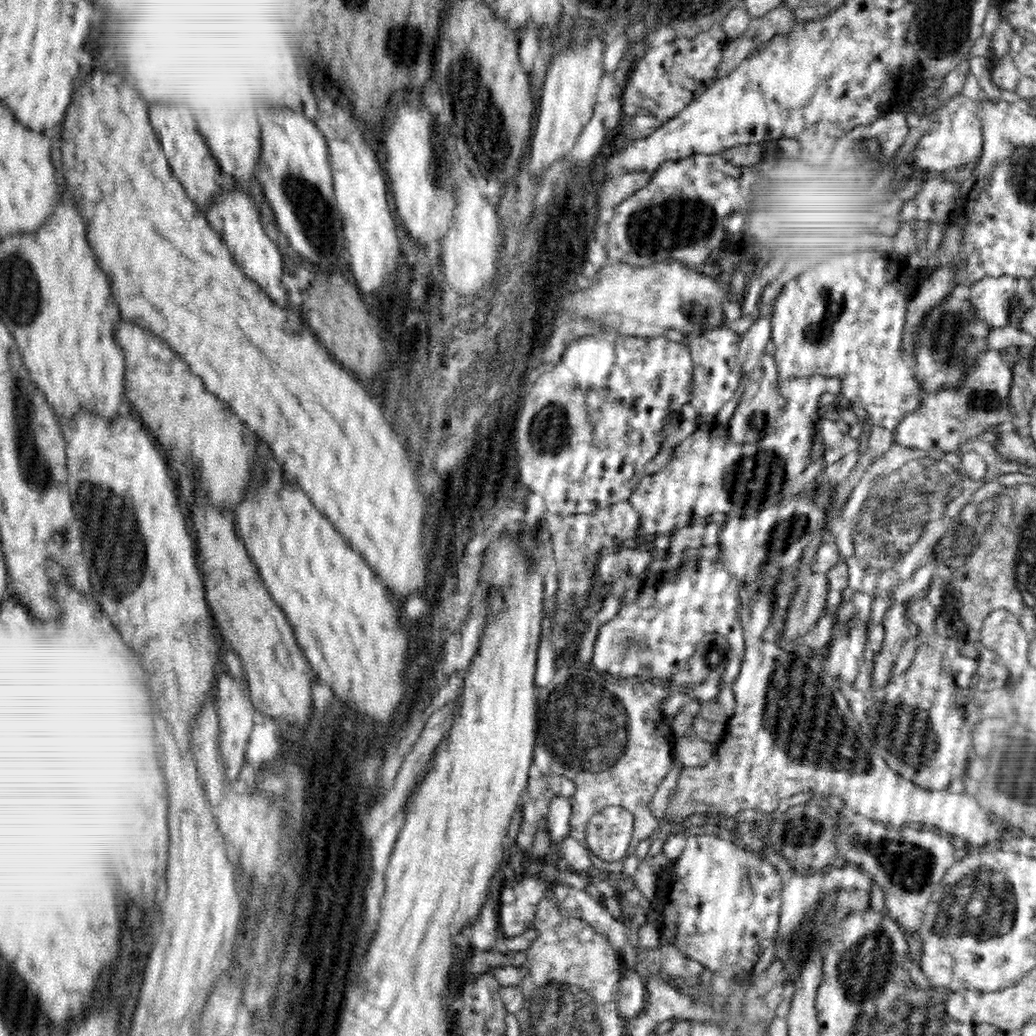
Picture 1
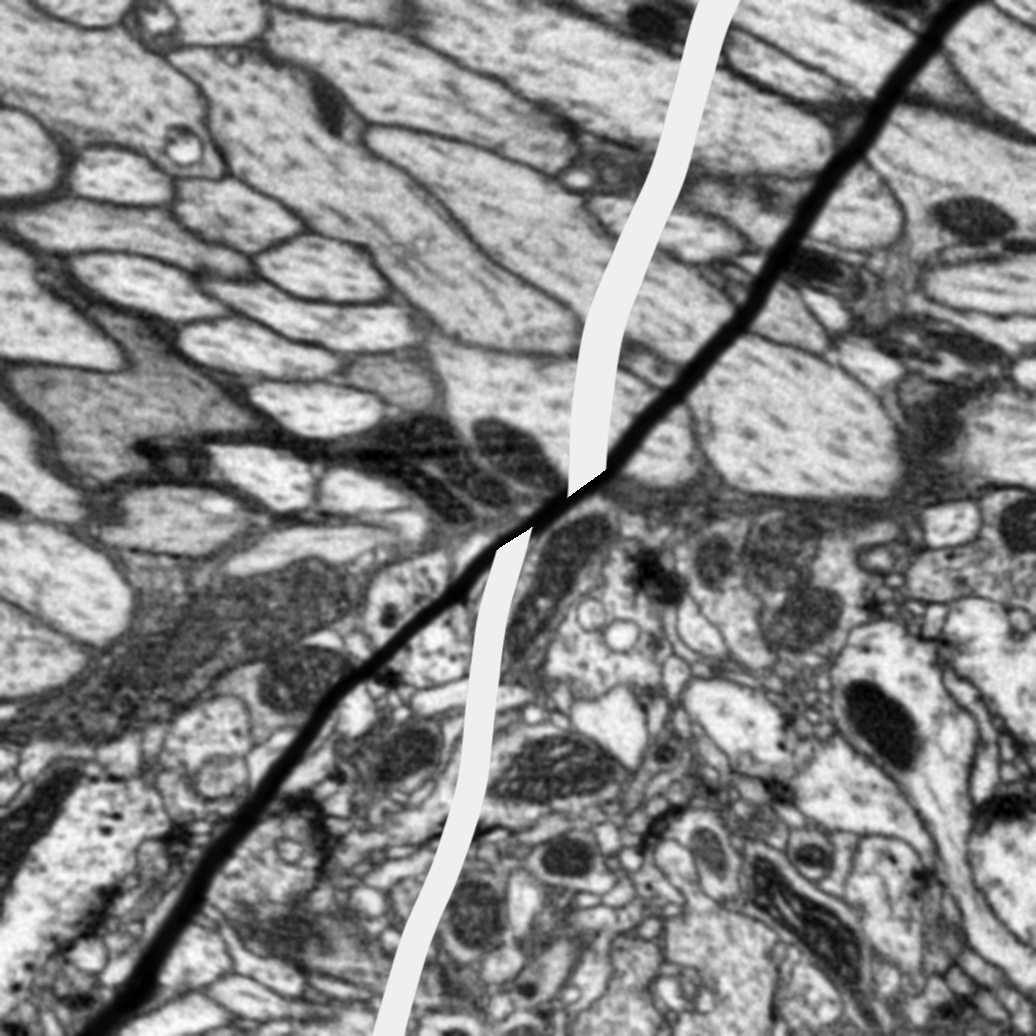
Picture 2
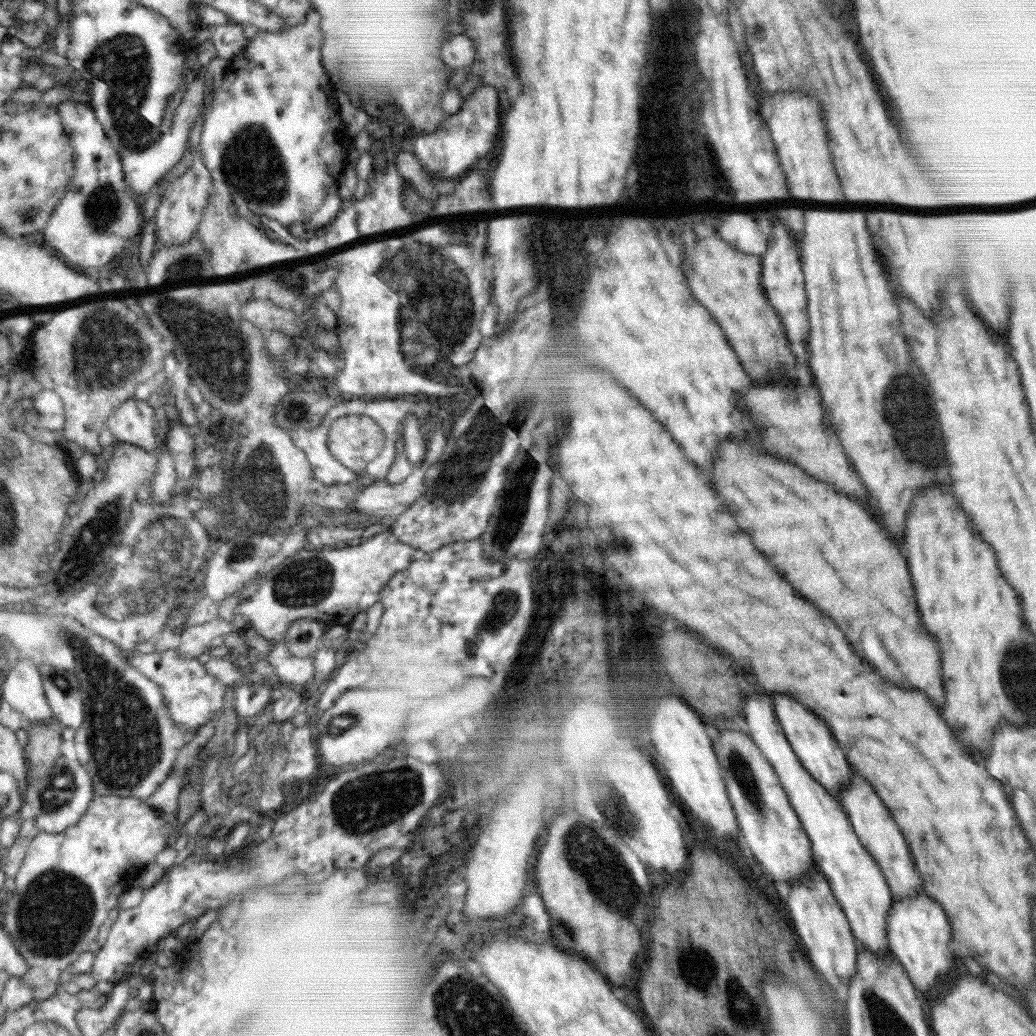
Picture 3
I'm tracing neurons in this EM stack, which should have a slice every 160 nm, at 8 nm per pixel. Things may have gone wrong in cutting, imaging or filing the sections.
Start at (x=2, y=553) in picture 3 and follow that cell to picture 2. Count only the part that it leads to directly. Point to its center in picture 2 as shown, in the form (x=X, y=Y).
(x=623, y=1021)

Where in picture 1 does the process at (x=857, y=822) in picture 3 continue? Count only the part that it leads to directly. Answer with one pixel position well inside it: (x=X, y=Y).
(x=188, y=156)

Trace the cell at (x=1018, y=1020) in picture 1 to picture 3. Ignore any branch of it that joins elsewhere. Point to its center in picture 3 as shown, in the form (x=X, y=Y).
(x=1, y=76)

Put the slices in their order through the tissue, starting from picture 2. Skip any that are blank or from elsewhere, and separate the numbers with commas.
2, 3, 1

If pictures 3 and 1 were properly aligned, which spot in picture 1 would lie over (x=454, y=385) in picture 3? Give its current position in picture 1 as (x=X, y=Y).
(x=583, y=673)

